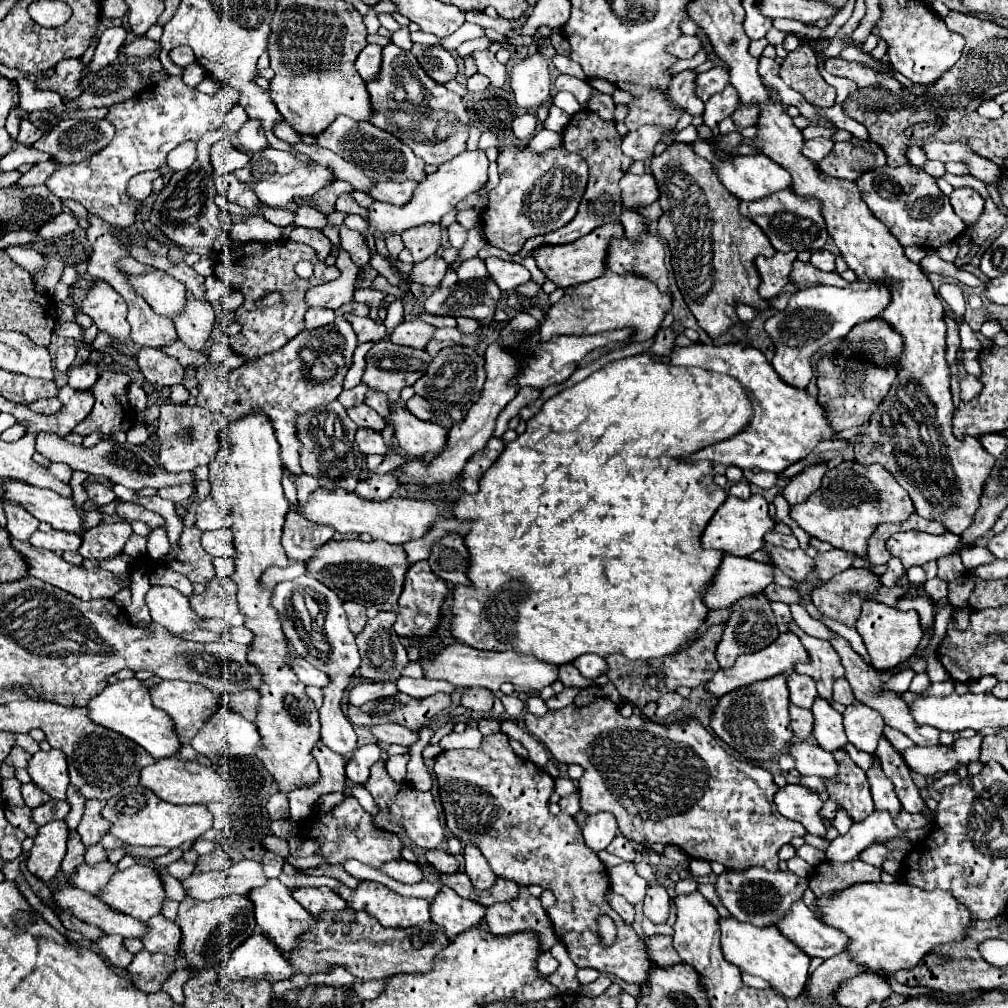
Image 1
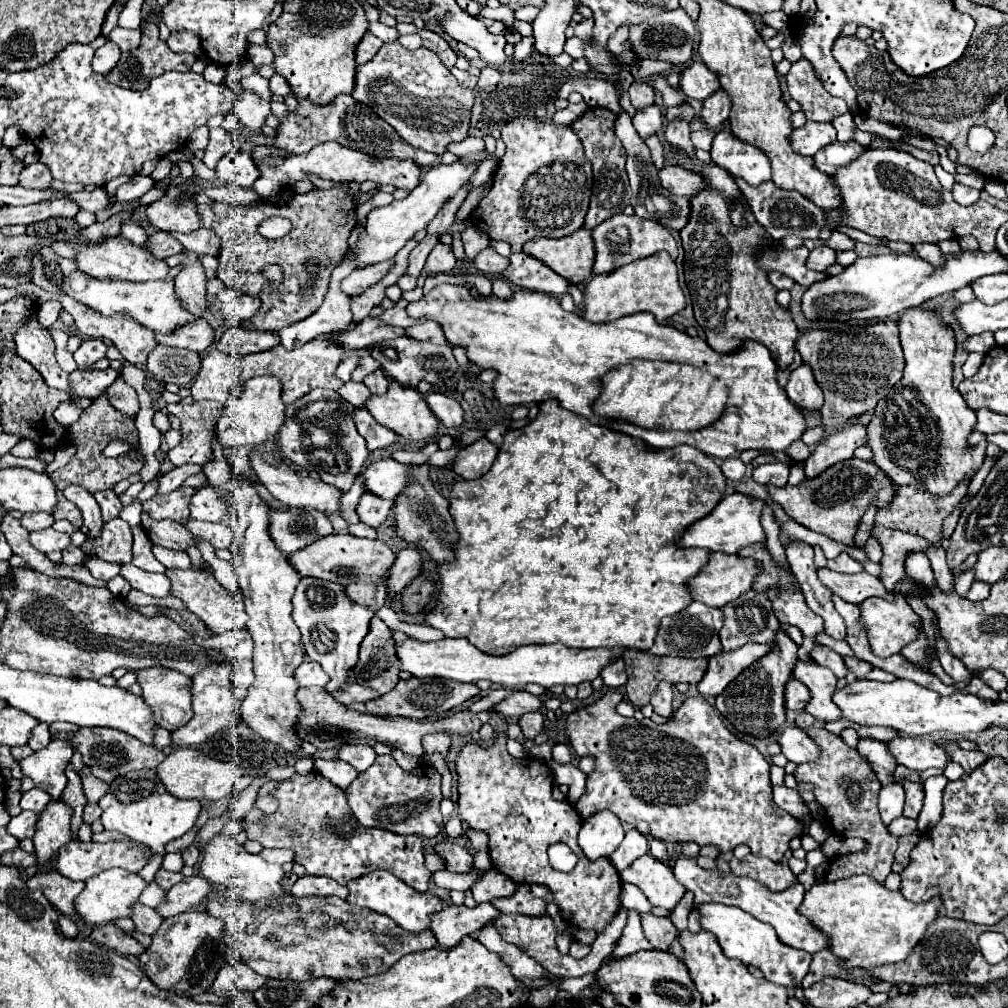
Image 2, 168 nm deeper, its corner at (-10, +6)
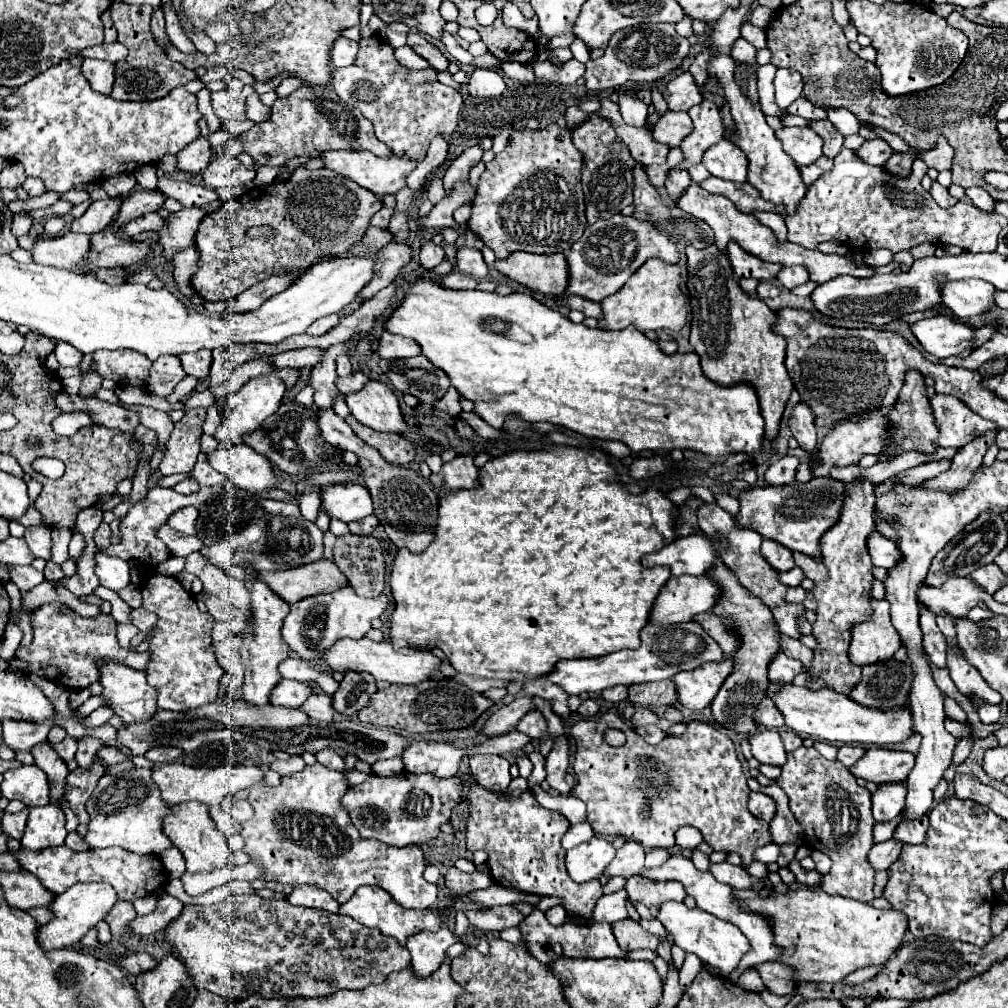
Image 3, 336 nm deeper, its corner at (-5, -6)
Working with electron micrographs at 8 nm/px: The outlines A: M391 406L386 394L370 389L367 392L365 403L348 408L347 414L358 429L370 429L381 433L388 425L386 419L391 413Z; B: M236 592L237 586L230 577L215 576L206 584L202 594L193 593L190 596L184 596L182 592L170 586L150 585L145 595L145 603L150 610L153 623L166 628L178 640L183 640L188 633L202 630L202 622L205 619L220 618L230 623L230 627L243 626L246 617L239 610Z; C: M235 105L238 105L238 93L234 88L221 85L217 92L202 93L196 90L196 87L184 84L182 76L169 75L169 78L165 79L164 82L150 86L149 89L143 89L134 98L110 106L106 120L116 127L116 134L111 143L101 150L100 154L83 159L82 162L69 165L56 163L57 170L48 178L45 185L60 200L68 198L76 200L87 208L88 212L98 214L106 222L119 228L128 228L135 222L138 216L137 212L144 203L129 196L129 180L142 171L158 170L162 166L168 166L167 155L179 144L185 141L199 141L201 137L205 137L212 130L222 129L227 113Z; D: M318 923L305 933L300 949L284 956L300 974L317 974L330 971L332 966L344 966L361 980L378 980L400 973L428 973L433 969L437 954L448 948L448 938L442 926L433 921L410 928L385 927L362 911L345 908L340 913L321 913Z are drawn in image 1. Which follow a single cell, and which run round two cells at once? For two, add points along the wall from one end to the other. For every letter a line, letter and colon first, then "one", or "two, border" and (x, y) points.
A: two, border (363, 403), (366, 403), (385, 419)
B: two, border (188, 596), (190, 605), (206, 618)
C: one
D: one

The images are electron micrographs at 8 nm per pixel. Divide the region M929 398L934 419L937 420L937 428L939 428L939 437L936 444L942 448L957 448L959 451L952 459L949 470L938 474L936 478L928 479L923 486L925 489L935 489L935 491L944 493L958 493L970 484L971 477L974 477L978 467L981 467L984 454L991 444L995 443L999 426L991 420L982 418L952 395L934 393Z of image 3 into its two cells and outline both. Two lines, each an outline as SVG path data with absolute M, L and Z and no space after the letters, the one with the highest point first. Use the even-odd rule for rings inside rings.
M934 393L929 398L934 412L934 419L937 420L937 428L939 428L939 437L936 441L939 447L959 449L966 446L971 440L984 436L986 432L997 431L999 429L998 424L982 418L982 416L970 410L966 404L963 404L963 402L952 395Z
M997 431L986 432L984 436L959 448L958 454L952 459L951 468L938 474L936 478L928 479L923 484L924 488L949 494L966 488L978 467L981 467L984 454L991 444L995 443L996 433Z

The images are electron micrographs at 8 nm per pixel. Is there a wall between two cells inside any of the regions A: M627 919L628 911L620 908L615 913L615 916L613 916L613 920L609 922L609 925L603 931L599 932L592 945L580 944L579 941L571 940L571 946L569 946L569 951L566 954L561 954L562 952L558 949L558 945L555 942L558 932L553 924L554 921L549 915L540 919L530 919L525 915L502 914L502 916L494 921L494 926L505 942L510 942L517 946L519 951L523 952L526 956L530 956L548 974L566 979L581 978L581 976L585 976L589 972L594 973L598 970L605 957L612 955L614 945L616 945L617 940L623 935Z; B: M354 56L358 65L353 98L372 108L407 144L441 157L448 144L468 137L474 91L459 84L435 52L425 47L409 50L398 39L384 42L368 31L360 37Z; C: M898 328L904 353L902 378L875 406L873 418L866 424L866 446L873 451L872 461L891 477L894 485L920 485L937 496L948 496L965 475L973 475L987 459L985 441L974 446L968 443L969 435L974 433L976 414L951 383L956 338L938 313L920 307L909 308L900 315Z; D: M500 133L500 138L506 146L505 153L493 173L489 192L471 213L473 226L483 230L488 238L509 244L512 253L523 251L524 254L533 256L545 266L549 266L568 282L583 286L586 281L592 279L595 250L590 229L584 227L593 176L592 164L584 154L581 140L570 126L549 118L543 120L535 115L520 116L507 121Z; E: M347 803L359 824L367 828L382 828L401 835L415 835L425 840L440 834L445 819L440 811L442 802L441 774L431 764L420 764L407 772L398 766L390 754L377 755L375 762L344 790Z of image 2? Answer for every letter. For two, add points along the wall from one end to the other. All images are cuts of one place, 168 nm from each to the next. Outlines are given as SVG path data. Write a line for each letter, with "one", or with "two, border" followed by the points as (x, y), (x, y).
A: two, border (591, 945), (590, 952), (584, 957), (578, 958), (566, 954)
B: two, border (384, 42), (369, 59), (358, 65)
C: one
D: two, border (584, 227), (563, 237), (540, 236), (531, 238), (522, 246), (522, 250)
E: one

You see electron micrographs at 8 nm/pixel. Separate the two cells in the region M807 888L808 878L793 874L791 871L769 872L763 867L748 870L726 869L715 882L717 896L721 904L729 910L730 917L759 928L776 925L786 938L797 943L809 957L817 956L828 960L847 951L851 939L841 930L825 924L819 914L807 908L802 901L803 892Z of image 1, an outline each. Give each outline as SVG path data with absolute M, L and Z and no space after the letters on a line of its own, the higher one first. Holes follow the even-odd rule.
M763 867L748 870L724 870L715 882L715 890L721 904L729 910L730 917L738 922L749 923L759 928L777 925L809 888L808 878L793 874L791 871L769 872Z
M798 901L776 926L809 957L817 956L823 960L847 951L851 942L841 930L825 924L803 901Z

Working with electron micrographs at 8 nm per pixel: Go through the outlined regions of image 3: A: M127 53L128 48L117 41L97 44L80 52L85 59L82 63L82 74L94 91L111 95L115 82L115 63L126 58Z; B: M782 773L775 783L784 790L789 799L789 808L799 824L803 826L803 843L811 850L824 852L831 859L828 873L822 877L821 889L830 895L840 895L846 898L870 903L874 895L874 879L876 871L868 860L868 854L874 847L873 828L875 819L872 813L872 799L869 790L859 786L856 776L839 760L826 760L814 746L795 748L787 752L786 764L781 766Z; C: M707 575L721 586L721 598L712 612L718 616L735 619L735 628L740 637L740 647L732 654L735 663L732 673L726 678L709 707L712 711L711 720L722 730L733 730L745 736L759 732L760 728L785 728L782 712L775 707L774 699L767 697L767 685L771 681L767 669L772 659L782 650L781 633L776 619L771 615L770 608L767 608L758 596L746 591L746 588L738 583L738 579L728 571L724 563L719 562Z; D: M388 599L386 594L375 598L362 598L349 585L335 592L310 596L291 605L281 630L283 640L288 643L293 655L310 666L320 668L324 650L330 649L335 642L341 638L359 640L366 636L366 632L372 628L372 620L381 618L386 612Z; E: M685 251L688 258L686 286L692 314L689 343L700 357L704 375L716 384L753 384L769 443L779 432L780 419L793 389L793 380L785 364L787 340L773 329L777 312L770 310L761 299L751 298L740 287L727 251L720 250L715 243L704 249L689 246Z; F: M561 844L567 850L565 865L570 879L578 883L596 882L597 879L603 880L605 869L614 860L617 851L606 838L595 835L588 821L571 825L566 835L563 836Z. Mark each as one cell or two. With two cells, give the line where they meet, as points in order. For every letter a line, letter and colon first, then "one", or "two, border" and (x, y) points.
A: two, border (85, 59), (87, 57), (94, 57), (114, 63)
B: one
C: two, border (766, 696), (757, 705), (753, 713), (753, 719), (760, 727)
D: one
E: one
F: two, border (595, 835), (581, 842), (567, 850)

